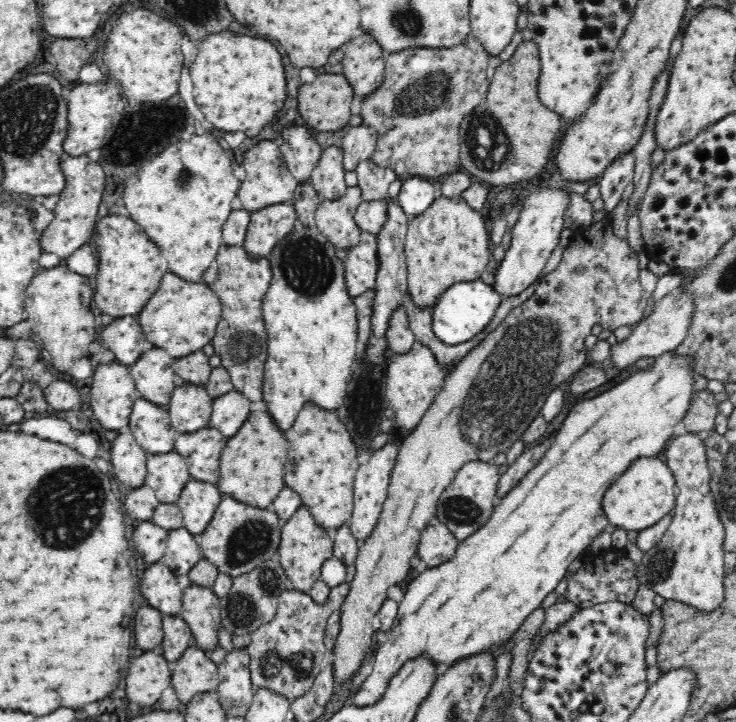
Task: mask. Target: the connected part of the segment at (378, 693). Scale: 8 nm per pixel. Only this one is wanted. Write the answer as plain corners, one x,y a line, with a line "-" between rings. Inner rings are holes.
668,351
661,357
657,357
654,364
647,369
638,369
636,372
631,373
628,378
624,379
619,384
608,389
595,397
584,399
576,403
565,420
562,426
554,433
554,442
552,446
544,453
544,456
538,461
538,464
522,480
510,489
508,494
498,499
495,510
491,518
482,526
475,534
472,534
468,539
461,542
456,550
456,553
450,560
443,562
440,566
428,568
422,572
417,578
408,581
404,598
400,602
396,620
390,630
386,631
386,642
379,647
373,647
378,651
374,654
374,663
372,665
371,674
364,680
358,691
356,692
352,704
358,706
368,706
372,703
378,702
380,697
384,694
389,680
402,668
406,663
412,659
420,658
420,656
427,656
428,660
432,659
436,666
440,669
449,667
457,660
468,658
468,656
476,656
482,652
490,652
493,647
503,645
509,639
512,639
513,634
522,626
526,617
536,608
540,607
542,600
554,591
560,581
565,577
568,567
578,558
578,556
585,554
585,549
597,538
599,534
605,531
609,521
603,510
604,494
608,488
628,470
628,466
636,460
636,458
656,458
666,442
670,441
674,436
679,433
682,418
686,416
686,412
690,410
690,402
694,396
694,359
690,355
676,355
674,351

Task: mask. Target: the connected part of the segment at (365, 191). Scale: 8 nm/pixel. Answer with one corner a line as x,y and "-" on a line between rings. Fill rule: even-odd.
364,160
360,162
360,165
355,169
357,174
357,187
361,190
361,197
366,202
370,200
382,200
382,198
388,198
388,186
394,182
397,178
403,178
401,176
397,176
394,170
390,168
383,168
377,166
371,160

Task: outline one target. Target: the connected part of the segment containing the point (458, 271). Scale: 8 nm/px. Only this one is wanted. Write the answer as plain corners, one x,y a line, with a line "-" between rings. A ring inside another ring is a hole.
438,194
436,200
417,217
408,222
404,250
407,264
407,292
414,305
422,310
432,310
440,294
456,282
470,282
480,279
490,262
490,233
486,229
485,215
476,210
461,197
446,198

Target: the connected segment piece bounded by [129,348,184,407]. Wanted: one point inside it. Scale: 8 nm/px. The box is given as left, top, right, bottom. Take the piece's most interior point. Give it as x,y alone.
153,377

